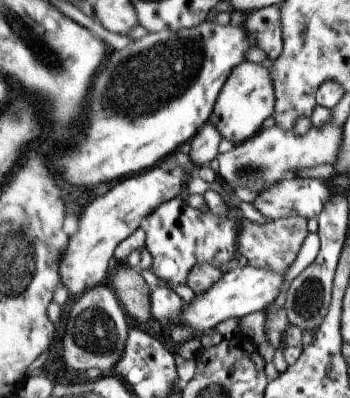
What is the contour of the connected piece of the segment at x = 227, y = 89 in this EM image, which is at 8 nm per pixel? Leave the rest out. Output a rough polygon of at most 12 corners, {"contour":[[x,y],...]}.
{"contour":[[268,69],[230,70],[207,122],[233,146],[273,114]]}

